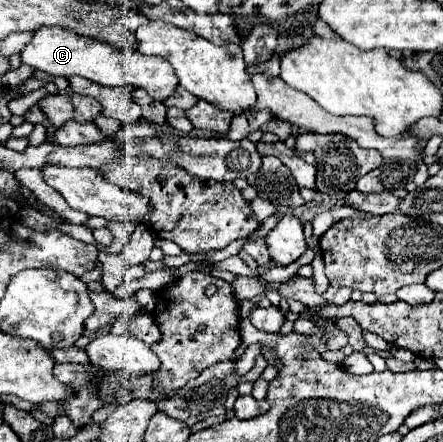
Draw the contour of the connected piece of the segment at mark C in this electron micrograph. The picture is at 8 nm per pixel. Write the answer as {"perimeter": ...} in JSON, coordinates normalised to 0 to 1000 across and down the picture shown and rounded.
{"perimeter":[[[93,59],[79,68],[74,90],[47,113],[47,145],[70,149],[74,158],[106,163],[115,172],[187,172],[214,190],[228,195],[305,195],[327,199],[341,222],[372,226],[391,213],[400,195],[400,176],[391,167],[386,145],[377,145],[368,131],[327,127],[309,118],[305,109],[260,113],[242,95],[223,95],[210,86],[174,81],[169,72],[151,72],[138,63],[106,63]]]}

